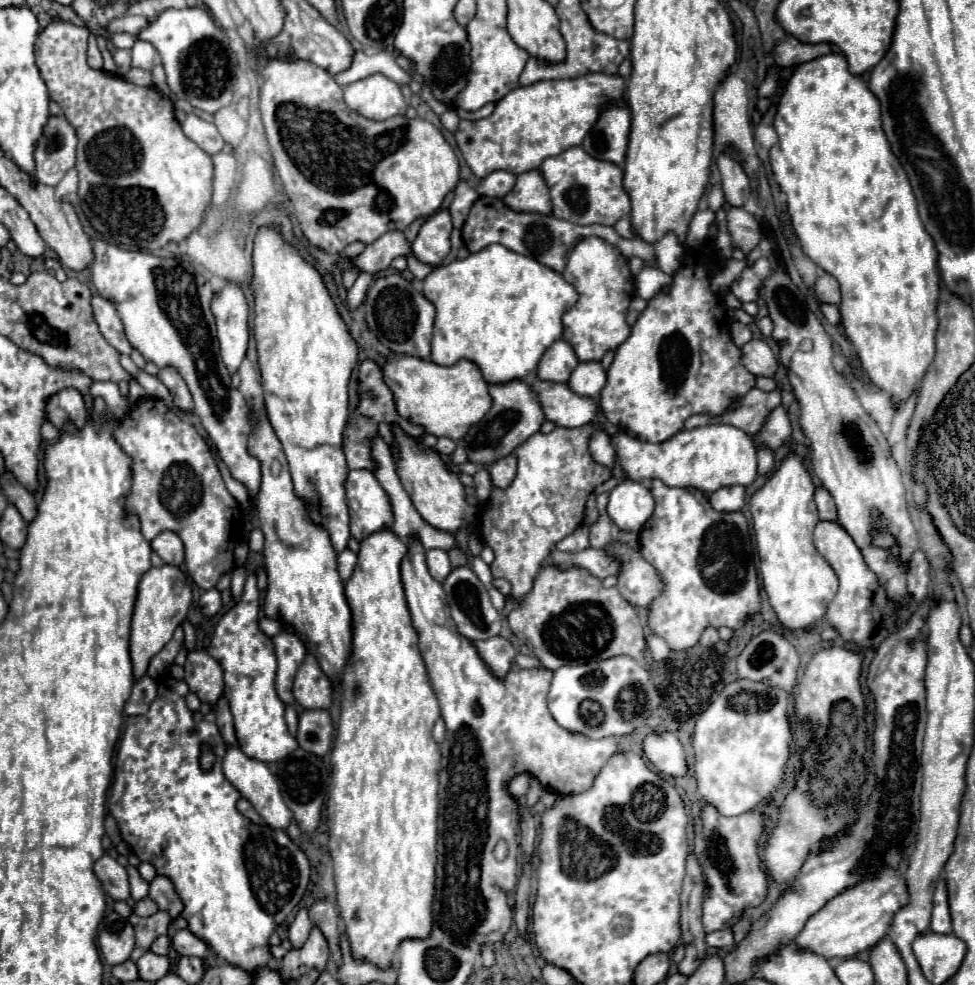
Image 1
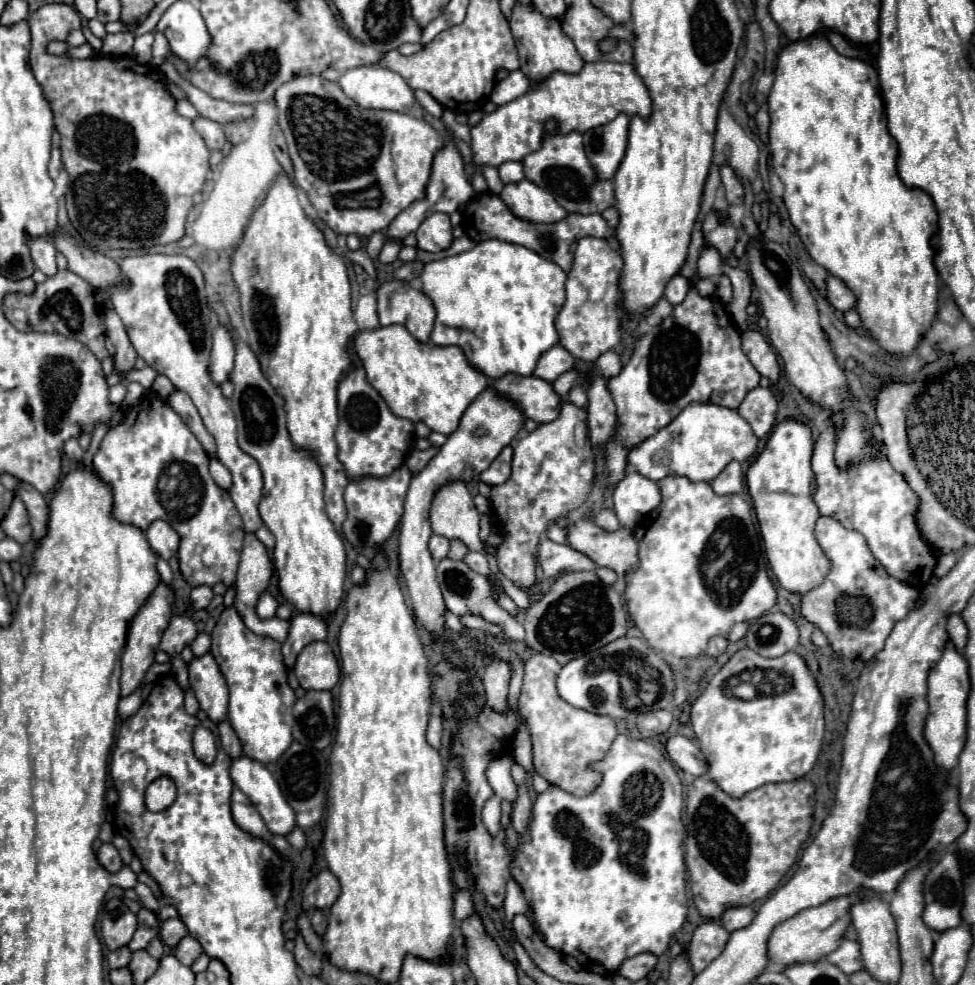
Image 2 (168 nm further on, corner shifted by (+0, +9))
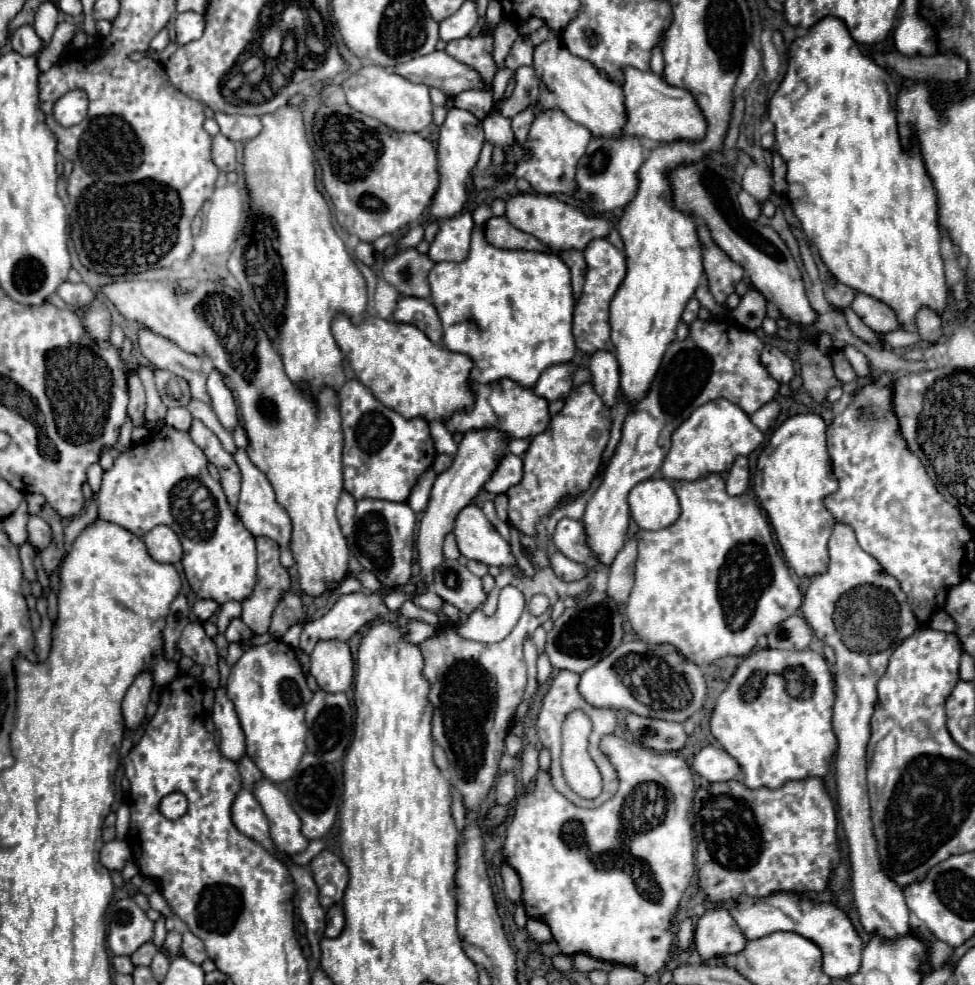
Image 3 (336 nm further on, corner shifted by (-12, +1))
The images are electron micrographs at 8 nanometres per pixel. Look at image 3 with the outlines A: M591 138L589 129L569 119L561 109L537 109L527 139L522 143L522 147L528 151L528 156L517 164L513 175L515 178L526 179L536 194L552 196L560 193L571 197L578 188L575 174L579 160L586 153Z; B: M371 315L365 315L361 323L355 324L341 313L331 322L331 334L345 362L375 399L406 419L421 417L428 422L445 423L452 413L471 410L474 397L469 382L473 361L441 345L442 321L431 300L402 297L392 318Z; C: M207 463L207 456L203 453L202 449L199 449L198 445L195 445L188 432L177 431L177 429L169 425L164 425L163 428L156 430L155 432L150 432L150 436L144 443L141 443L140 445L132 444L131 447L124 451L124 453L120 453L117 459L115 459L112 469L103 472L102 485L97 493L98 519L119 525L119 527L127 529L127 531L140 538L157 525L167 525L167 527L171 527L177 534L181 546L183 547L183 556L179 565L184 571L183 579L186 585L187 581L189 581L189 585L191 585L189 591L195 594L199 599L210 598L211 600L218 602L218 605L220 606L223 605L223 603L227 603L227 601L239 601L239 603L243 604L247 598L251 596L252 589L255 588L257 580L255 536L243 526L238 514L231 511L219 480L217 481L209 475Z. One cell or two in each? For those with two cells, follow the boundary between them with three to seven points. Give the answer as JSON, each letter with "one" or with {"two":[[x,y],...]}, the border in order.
{"A":"one","B":{"two":[[392,318],[412,323],[431,340],[440,344]]},"C":"one"}

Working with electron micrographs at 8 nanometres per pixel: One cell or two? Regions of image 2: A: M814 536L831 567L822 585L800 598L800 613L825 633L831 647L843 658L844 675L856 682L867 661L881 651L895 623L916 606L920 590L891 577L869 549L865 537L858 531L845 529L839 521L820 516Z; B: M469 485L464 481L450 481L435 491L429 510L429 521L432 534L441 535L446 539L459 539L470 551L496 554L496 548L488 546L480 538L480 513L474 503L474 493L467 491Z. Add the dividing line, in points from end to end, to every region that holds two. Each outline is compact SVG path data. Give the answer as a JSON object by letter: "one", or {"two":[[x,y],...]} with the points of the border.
{"A":"one","B":"one"}

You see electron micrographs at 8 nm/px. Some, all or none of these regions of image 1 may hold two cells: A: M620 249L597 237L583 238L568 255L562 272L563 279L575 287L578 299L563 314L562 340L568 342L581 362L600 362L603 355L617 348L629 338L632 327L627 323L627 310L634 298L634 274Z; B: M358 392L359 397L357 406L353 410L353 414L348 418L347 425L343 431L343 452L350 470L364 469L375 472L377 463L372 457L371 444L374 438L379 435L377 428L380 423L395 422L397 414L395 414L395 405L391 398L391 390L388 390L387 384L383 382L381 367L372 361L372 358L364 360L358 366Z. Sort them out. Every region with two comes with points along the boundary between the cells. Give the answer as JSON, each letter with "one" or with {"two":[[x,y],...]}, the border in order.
{"A":"one","B":"one"}

